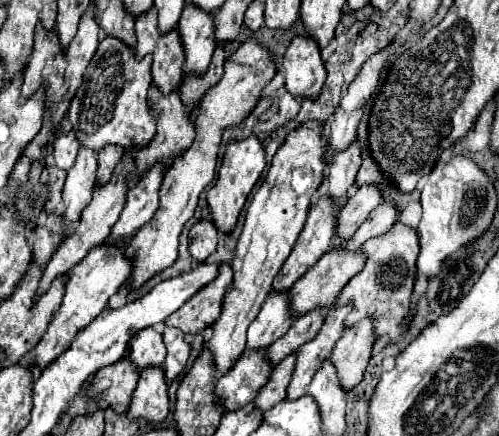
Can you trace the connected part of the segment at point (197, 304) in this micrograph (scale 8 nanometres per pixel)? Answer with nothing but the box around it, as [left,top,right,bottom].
[166,263,232,335]

